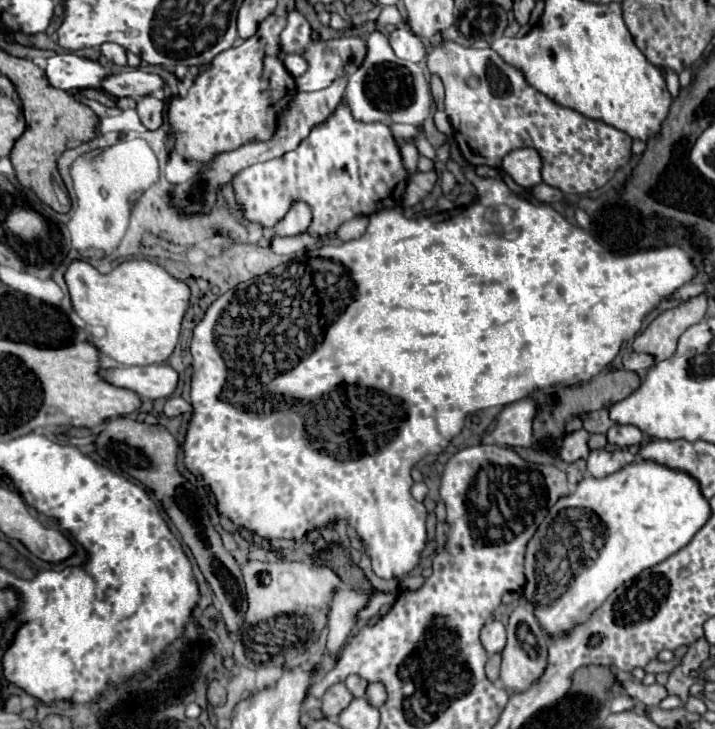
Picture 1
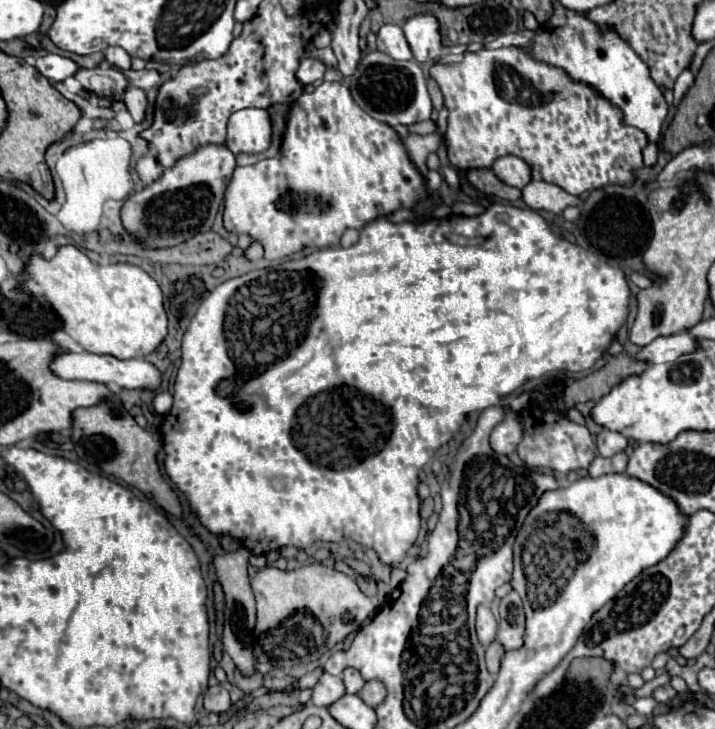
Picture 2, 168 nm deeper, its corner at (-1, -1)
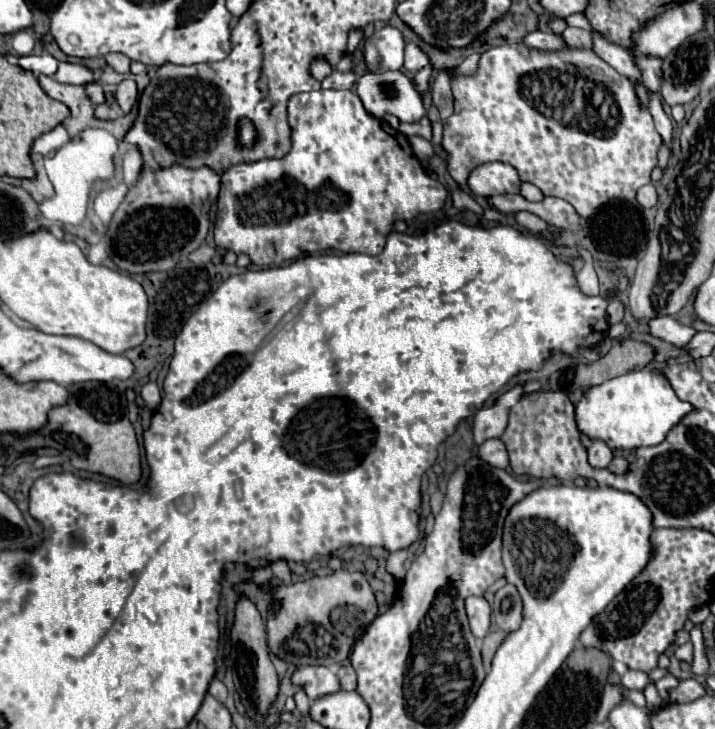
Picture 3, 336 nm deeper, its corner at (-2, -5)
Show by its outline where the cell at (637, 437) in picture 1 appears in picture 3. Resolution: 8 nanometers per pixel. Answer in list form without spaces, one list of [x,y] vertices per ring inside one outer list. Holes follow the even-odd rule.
[[[600,439],[592,441],[592,445],[588,447],[588,461],[592,467],[608,467],[612,457],[614,457],[612,449]]]

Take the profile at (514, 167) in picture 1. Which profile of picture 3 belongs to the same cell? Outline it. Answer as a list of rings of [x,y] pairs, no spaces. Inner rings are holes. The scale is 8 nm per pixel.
[[[494,161],[494,163],[484,163],[476,167],[470,173],[468,185],[476,195],[490,197],[500,193],[520,193],[522,181],[518,171],[510,163]]]

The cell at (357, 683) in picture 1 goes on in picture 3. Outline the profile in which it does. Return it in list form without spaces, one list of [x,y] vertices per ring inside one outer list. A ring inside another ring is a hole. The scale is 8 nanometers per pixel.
[[[342,665],[338,669],[338,679],[344,691],[356,691],[356,671],[350,665]]]

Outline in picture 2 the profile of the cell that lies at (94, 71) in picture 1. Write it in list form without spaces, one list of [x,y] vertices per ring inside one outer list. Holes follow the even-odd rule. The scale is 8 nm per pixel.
[[[47,53],[43,57],[37,57],[35,69],[55,83],[55,81],[65,81],[67,77],[73,77],[77,71],[77,65],[69,57]]]

